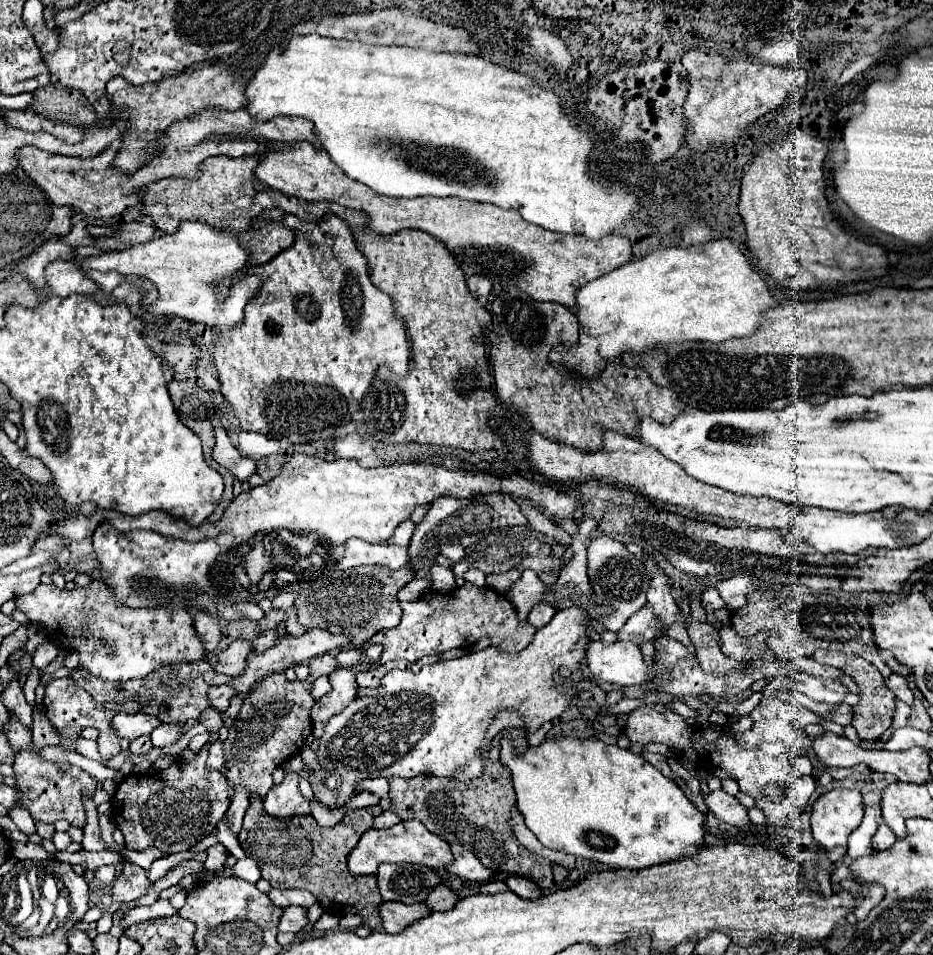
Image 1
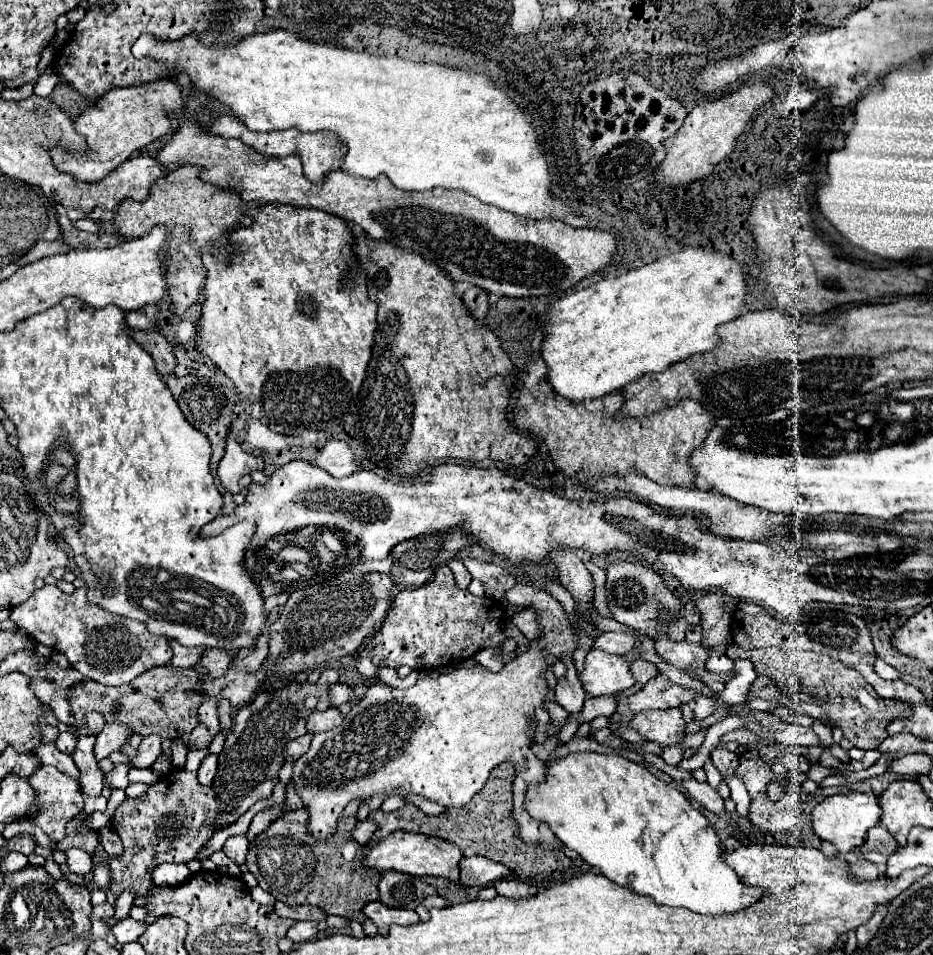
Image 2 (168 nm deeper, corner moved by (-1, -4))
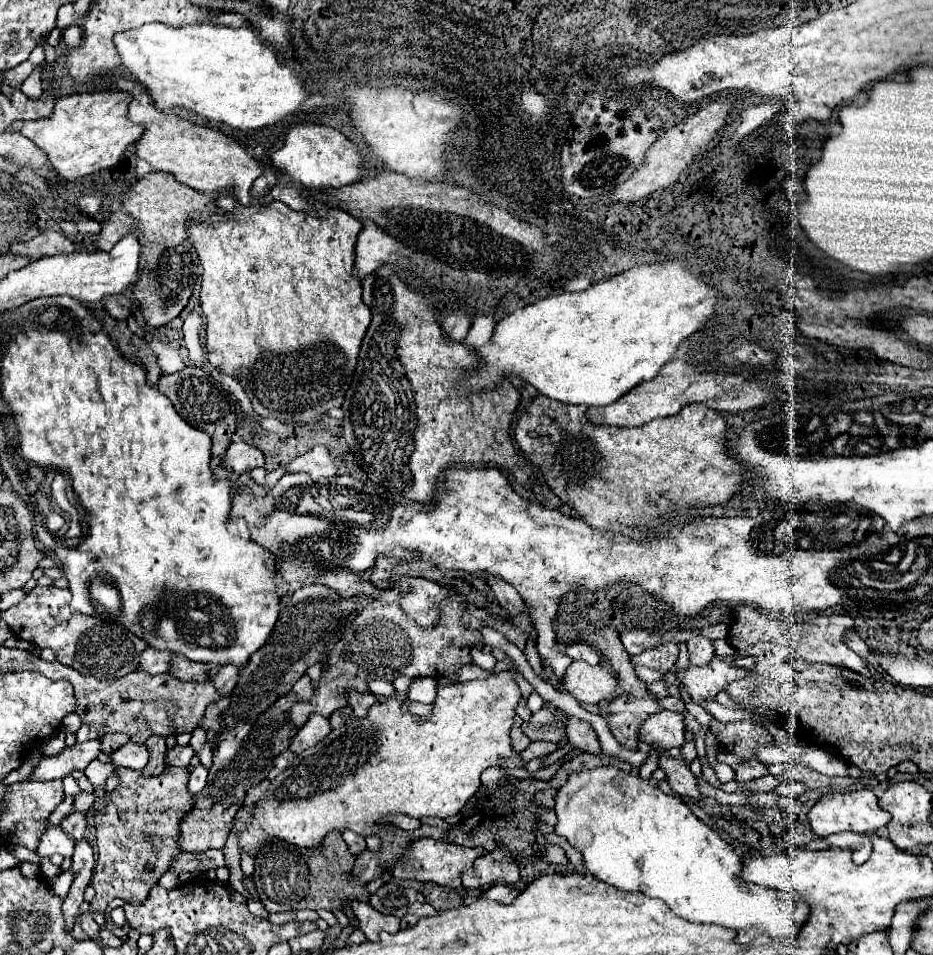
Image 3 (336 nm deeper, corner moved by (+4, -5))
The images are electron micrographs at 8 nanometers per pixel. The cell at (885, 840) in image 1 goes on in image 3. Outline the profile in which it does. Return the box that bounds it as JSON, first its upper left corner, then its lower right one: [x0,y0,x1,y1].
[801,832,873,864]

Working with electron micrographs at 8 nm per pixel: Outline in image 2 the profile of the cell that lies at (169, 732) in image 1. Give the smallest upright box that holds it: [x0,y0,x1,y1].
[132,735,162,769]

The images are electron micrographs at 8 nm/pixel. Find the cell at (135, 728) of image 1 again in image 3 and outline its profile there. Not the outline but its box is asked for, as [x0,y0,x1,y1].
[31,738,101,780]

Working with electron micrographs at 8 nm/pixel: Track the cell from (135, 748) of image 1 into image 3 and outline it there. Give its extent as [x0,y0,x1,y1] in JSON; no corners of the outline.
[101,734,129,754]

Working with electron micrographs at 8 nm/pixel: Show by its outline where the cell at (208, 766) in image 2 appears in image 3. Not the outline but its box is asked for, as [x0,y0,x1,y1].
[187,764,207,794]

